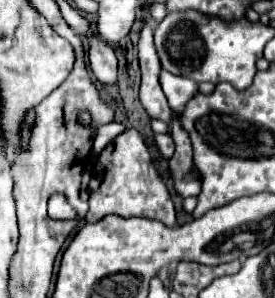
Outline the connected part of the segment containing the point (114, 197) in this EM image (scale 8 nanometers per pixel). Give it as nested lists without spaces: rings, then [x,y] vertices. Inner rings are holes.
[[[127,129],[117,135],[99,155],[97,165],[93,167],[93,183],[89,185],[89,213],[87,223],[95,223],[105,215],[121,217],[149,217],[163,221],[165,225],[175,225],[175,209],[171,195],[159,177],[159,171],[153,165],[151,153],[143,141],[143,135],[137,129]]]

